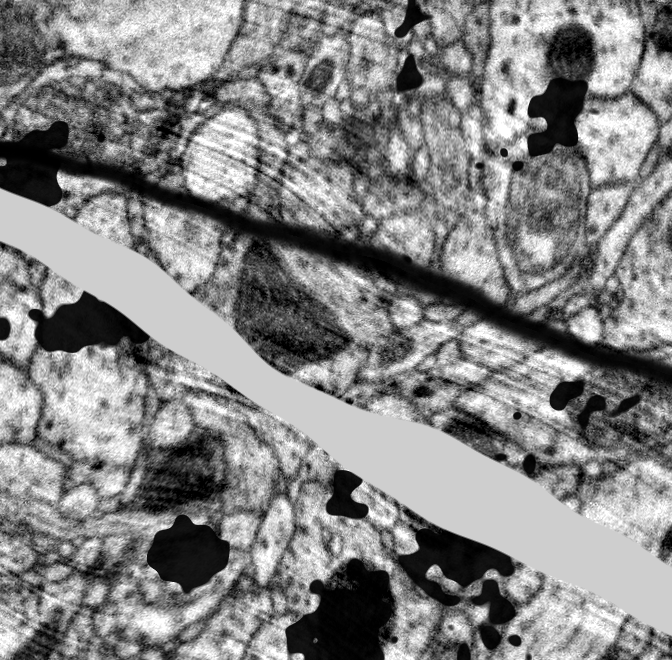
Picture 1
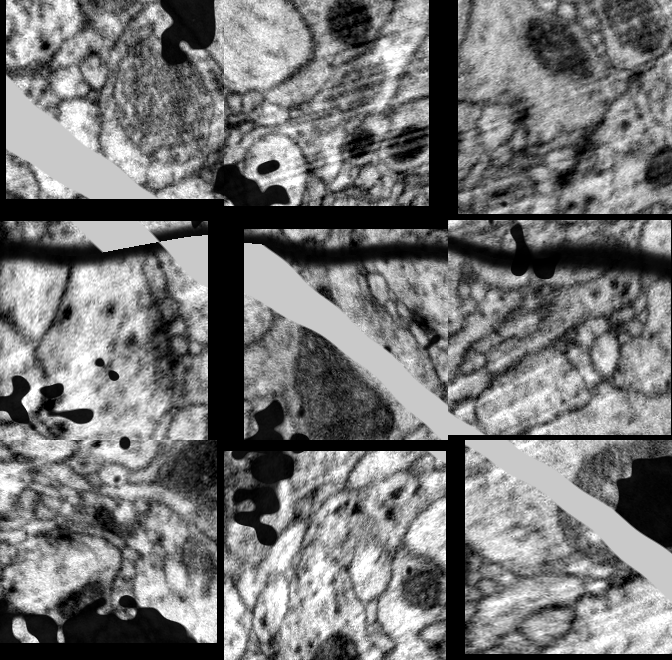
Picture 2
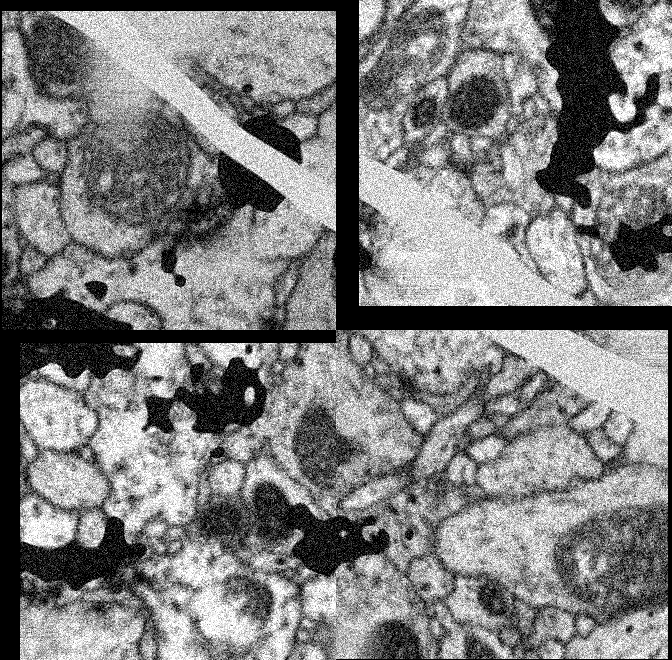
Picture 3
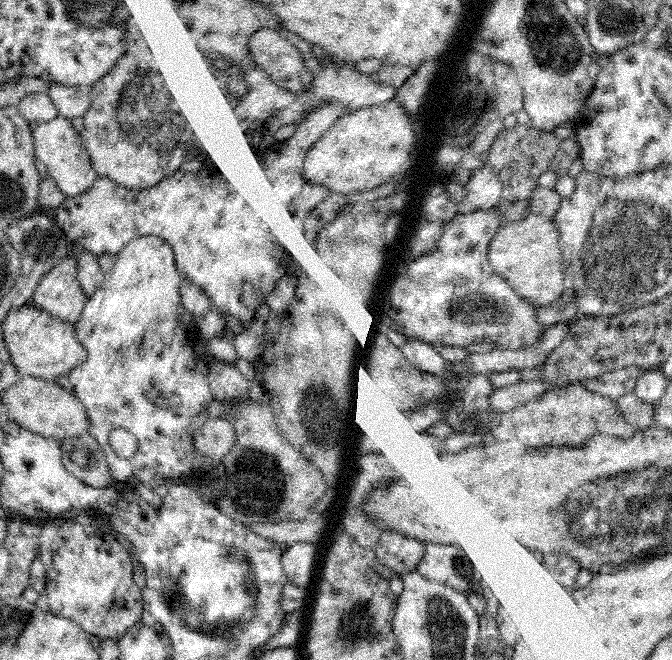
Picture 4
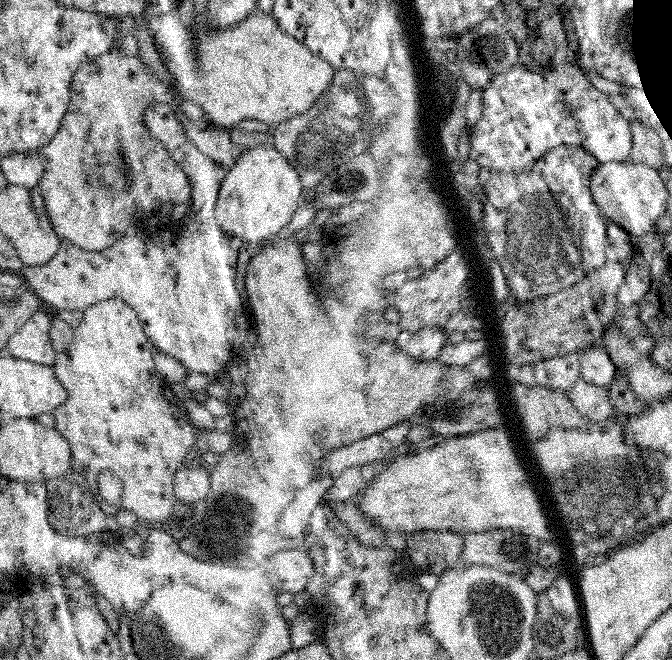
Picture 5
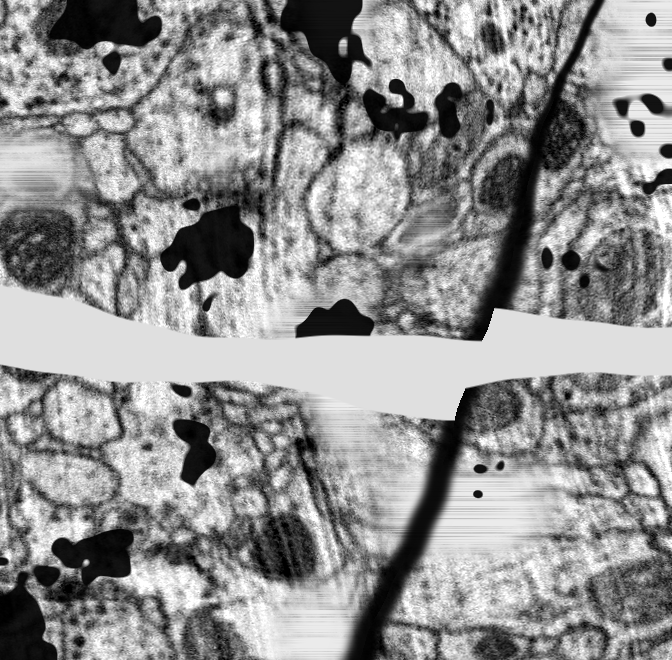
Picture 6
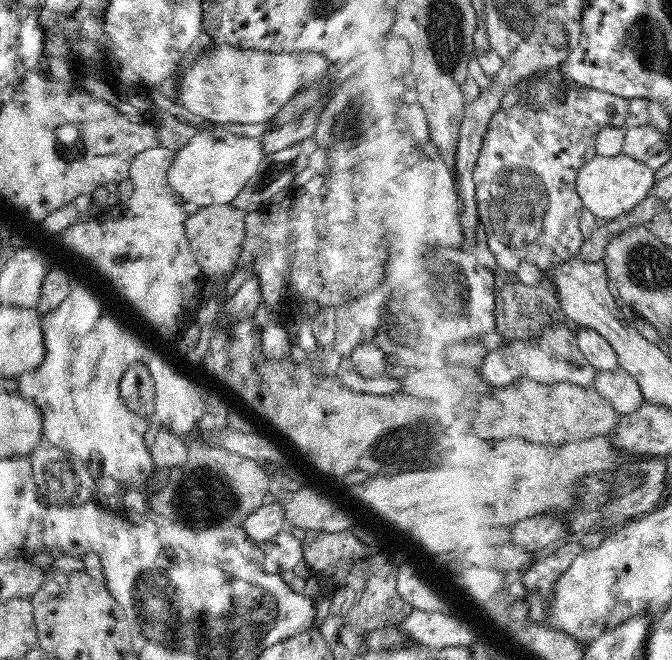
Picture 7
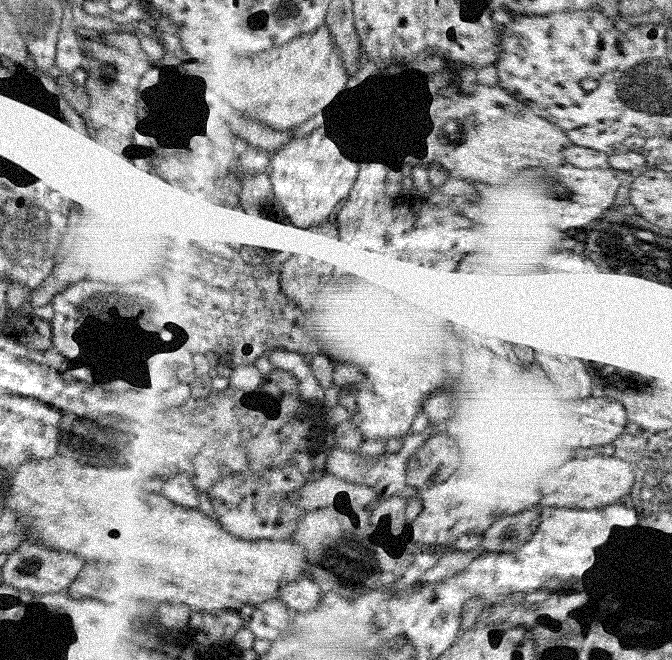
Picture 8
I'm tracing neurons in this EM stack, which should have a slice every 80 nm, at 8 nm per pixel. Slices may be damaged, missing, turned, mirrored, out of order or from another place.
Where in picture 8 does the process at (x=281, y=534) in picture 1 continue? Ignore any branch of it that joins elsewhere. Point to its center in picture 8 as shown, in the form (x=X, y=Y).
(x=270, y=622)

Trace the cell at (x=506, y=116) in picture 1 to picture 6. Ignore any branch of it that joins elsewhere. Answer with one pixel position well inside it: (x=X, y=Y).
(x=645, y=168)

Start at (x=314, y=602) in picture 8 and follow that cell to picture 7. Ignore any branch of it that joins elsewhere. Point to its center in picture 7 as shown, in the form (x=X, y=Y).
(x=268, y=521)

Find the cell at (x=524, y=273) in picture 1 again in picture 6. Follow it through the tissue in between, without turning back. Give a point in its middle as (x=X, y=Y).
(x=635, y=264)

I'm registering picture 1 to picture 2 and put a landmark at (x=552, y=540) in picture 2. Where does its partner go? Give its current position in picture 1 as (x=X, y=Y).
(x=559, y=427)

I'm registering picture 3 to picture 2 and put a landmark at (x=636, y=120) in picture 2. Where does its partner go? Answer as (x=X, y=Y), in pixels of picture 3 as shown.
(x=633, y=72)

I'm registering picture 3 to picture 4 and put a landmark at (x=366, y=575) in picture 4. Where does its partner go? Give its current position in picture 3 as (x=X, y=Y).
(x=399, y=608)

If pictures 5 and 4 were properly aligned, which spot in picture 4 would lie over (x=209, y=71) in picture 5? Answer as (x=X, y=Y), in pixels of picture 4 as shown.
(x=329, y=4)

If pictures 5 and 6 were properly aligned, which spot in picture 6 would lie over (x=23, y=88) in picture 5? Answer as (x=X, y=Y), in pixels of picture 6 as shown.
(x=130, y=53)

